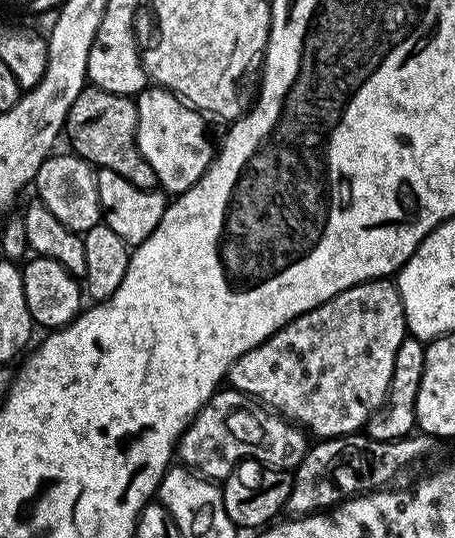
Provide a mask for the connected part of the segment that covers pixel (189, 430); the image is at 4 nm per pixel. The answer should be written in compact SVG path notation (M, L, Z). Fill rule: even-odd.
M220 389L183 430L177 444L177 459L204 479L222 481L246 459L255 459L268 467L294 469L307 455L308 446L309 435L302 427L276 415L242 391Z

